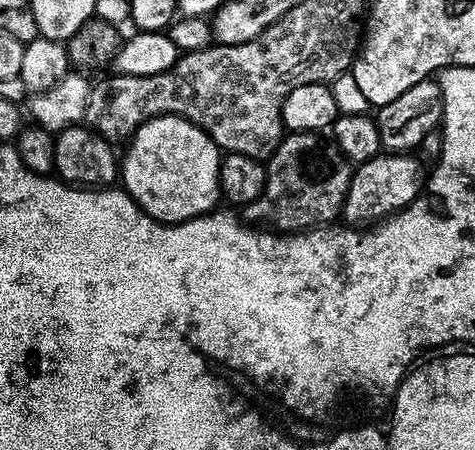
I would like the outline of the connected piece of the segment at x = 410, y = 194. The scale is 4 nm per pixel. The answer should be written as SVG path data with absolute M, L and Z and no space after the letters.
M379 153L353 168L341 218L350 225L373 225L419 198L423 187L424 167L413 154Z

